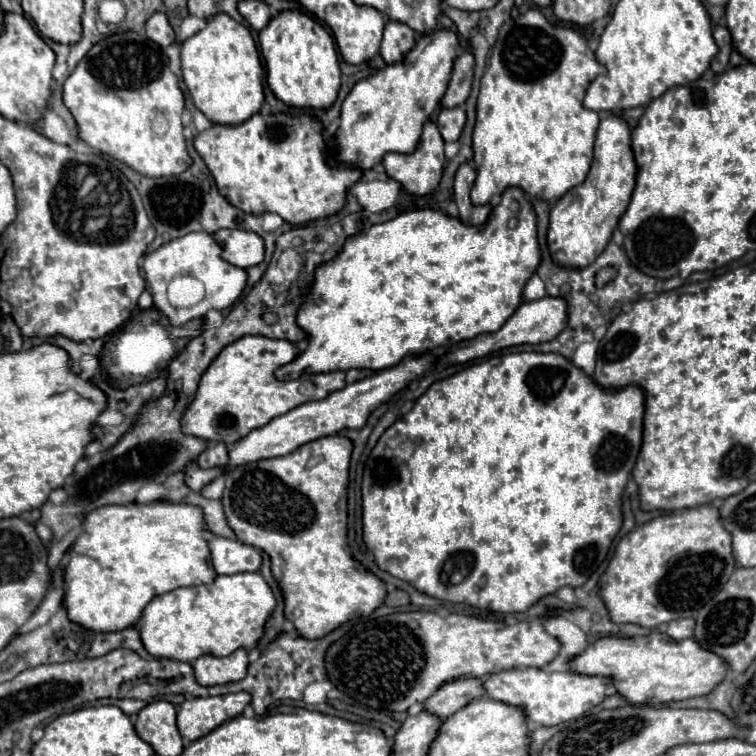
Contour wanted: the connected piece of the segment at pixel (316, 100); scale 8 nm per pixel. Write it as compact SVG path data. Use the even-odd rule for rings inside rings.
M283 10L259 32L261 52L267 62L267 84L279 100L291 106L329 108L339 92L341 70L331 34L309 14Z

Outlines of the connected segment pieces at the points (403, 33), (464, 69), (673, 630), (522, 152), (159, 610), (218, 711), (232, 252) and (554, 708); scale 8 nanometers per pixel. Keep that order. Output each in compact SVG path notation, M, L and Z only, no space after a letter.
M389 20L385 24L381 56L387 64L399 62L401 56L405 56L405 52L409 52L409 48L413 48L413 44L415 44L415 32L407 24L401 24L395 20Z
M461 52L455 60L453 76L441 100L441 106L453 108L453 106L465 104L465 100L469 98L471 86L473 86L473 74L475 74L475 56L471 52Z
M683 618L683 620L669 622L667 634L673 640L685 640L685 638L691 638L693 636L693 630L695 630L695 620L693 618Z
M533 8L505 22L491 50L477 98L477 124L473 130L477 180L471 192L473 204L487 204L491 196L503 194L511 186L523 188L529 196L553 202L569 188L581 184L591 168L595 134L601 120L595 110L583 106L583 96L589 82L605 72L607 68L597 62L595 52L575 28L551 24L541 10Z
M259 572L217 576L213 584L175 588L155 596L143 610L141 640L155 658L193 662L199 656L229 656L237 648L251 650L265 636L265 624L277 608L273 590Z
M247 692L185 700L177 712L177 728L183 738L193 742L207 736L223 722L241 716L249 702L251 696Z
M221 230L213 236L225 248L225 260L237 264L239 268L251 268L265 258L265 242L257 232Z
M511 668L485 678L487 696L507 704L525 706L527 718L541 726L555 726L577 720L605 700L605 688L611 684L609 676L585 676L573 670L545 672L543 668Z

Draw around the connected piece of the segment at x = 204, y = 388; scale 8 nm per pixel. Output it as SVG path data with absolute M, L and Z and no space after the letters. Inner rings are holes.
M243 336L225 346L203 374L197 396L189 406L189 412L181 418L183 432L209 442L231 444L245 438L251 430L263 428L273 418L293 410L295 406L309 400L323 400L333 390L341 390L345 386L345 372L341 370L279 382L275 378L275 370L297 356L299 348L293 342L273 340L267 336Z

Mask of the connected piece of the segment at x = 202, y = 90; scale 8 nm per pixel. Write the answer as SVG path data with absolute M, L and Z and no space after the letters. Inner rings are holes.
M227 14L213 16L203 30L193 34L189 40L181 44L181 78L187 84L191 100L197 110L201 110L215 124L241 124L249 116L257 114L265 102L263 94L263 66L259 60L259 52L255 40L249 30L235 22Z

